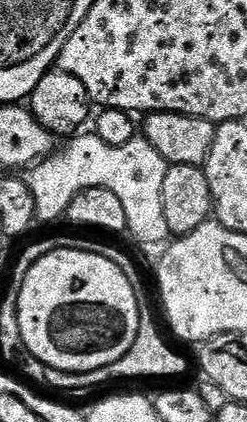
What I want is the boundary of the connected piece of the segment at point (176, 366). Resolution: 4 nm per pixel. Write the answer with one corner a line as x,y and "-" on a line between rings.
149,307
142,308
139,315
139,331
135,335
135,343
131,343
131,351
127,351
123,359
107,367
90,373
61,373
36,359
29,359
26,362
25,369
30,377
28,380
42,381
53,389
97,389
100,385
111,384
112,381
133,381
136,377
181,377
189,369
188,363
165,342
165,337
161,334
161,329
157,326
157,321
153,318

